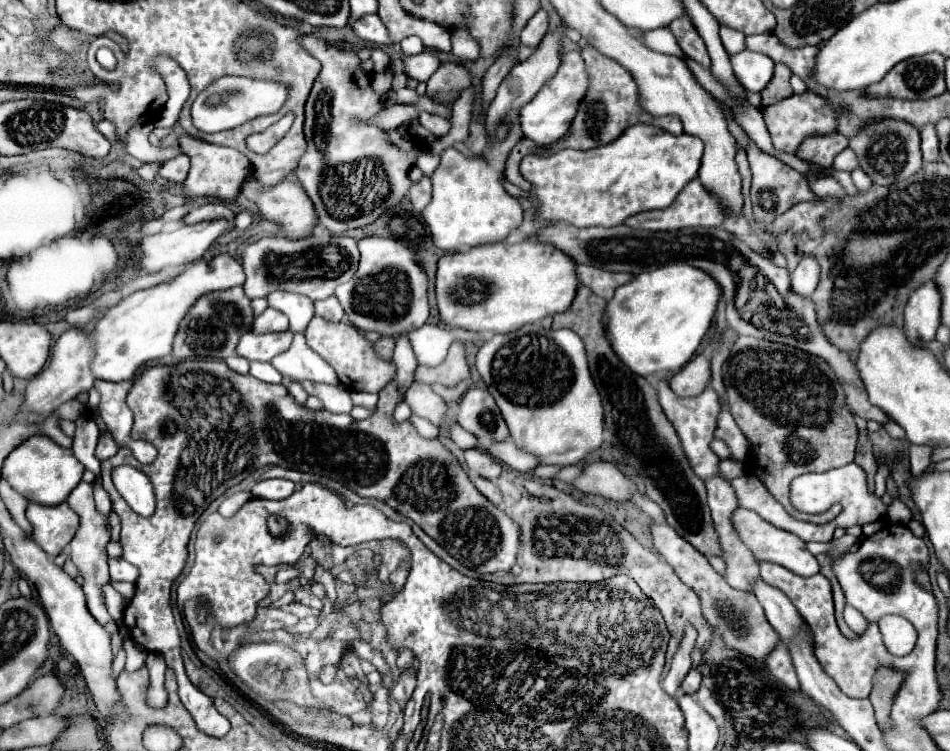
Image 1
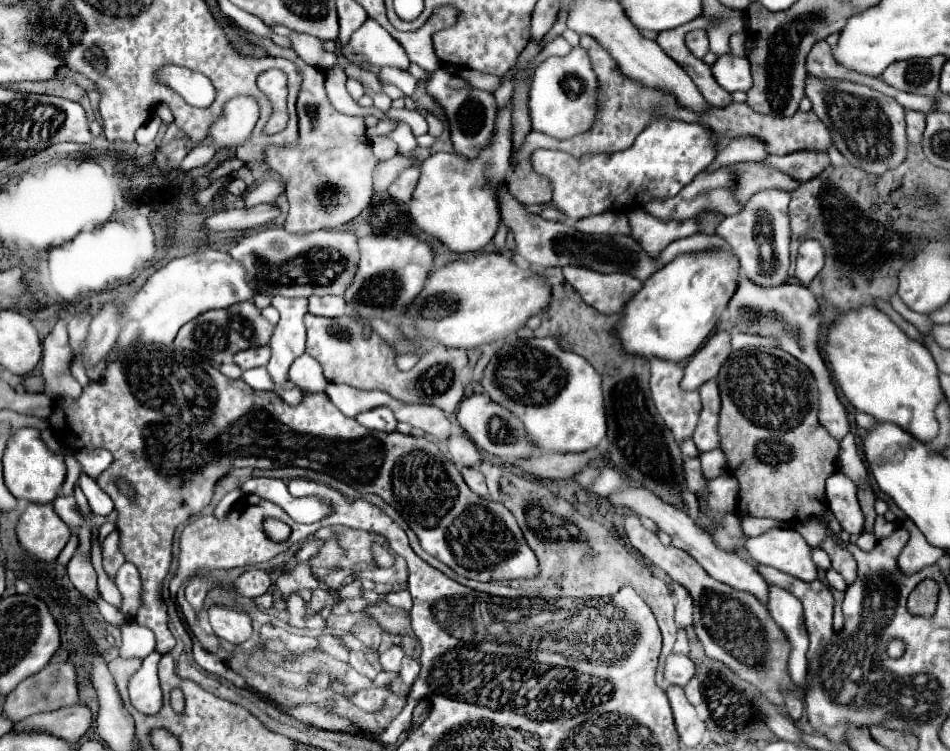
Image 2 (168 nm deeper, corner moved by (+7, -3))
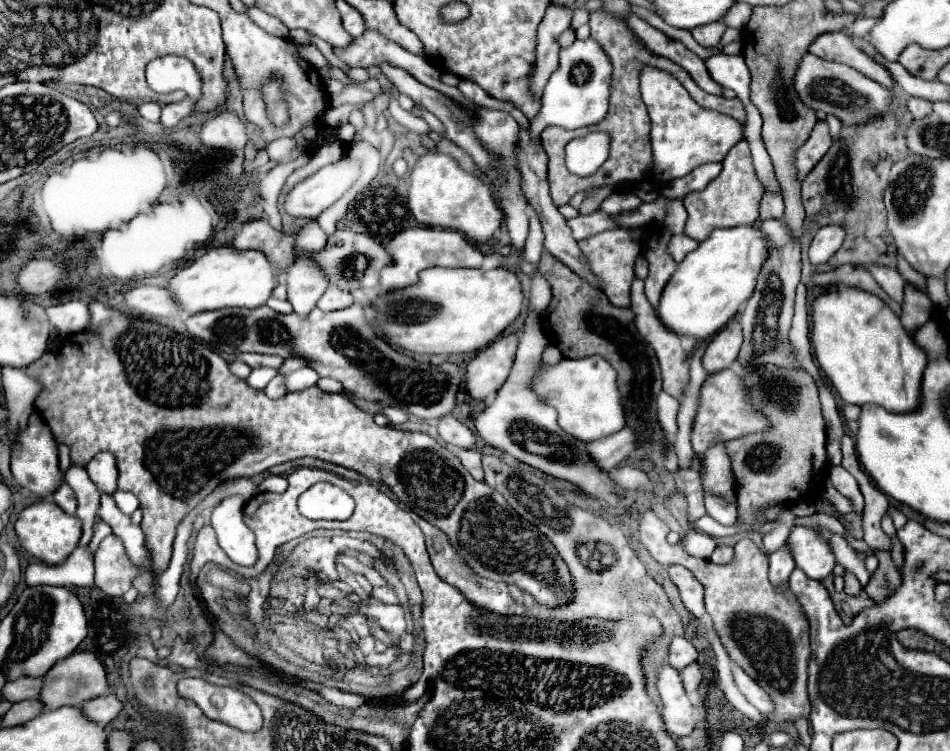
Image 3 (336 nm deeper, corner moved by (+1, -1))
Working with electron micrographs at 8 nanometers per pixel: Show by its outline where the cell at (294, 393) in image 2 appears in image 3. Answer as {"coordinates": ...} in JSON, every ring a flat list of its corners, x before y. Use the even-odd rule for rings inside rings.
{"coordinates":[[276,375,268,385,266,385,266,389,264,389,264,393,268,395,268,397,274,397,274,399,278,399,278,397,284,397,286,395,286,391,284,391,284,383,282,383,282,377,280,375]]}

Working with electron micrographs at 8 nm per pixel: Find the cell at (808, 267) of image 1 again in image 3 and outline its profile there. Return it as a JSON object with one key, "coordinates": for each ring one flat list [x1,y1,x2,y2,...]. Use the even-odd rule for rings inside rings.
{"coordinates":[[822,227,812,239,812,245,808,249,808,257,812,265,824,265,828,259,840,249,840,243,844,241,844,231,840,227]]}

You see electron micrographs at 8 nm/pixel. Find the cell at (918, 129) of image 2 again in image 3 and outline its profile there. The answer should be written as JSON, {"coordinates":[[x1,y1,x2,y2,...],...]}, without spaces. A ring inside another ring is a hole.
{"coordinates":[[912,97,908,101,908,109,910,109,914,119,924,119,924,117,928,117,932,113,932,103,924,101,924,99,918,99,918,97]]}

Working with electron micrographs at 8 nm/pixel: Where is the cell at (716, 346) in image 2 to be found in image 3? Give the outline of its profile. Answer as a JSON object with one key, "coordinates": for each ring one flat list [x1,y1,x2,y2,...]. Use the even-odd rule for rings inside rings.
{"coordinates":[[738,321,726,323,708,343,704,355,702,355,702,367,706,373,718,373,722,369,728,369,742,347,742,327]]}

